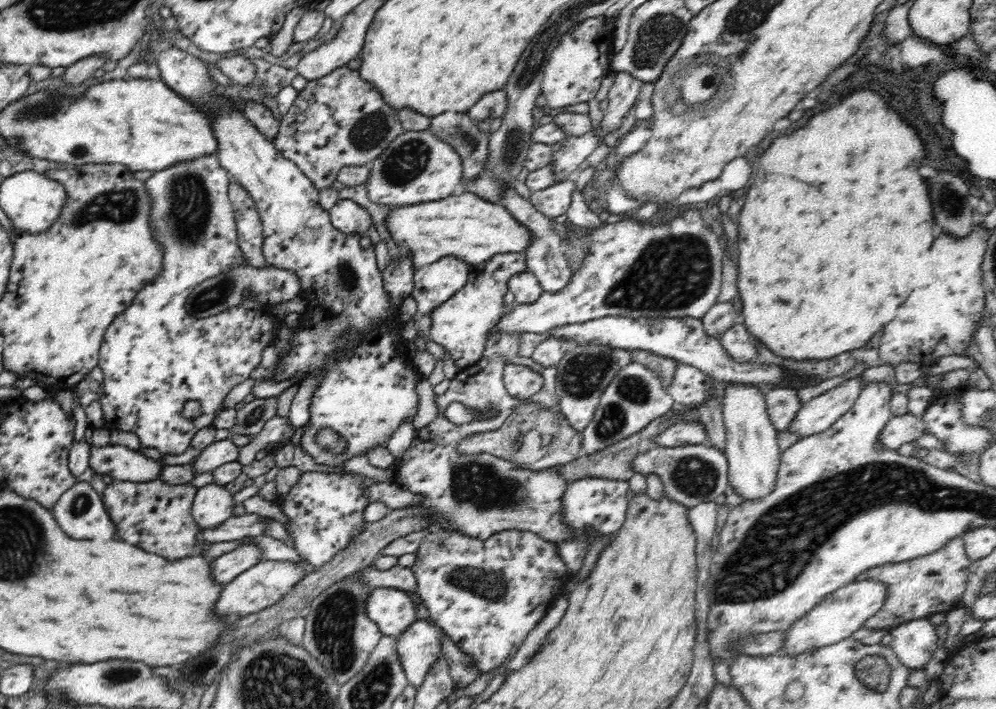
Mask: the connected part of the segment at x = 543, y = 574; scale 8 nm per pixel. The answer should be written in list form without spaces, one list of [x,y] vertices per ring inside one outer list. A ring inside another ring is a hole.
[[[436,528],[431,530],[430,533],[426,533],[426,536],[420,540],[420,544],[415,552],[415,561],[411,566],[412,574],[415,576],[417,582],[417,591],[424,603],[424,606],[428,607],[430,617],[435,624],[444,631],[444,636],[448,638],[449,642],[453,642],[460,652],[467,654],[473,662],[475,662],[475,668],[479,674],[490,674],[494,672],[496,668],[503,666],[504,668],[512,662],[512,658],[518,650],[528,632],[532,632],[538,623],[546,616],[546,613],[550,610],[551,606],[555,603],[558,597],[565,592],[565,586],[568,582],[571,582],[572,573],[568,570],[568,565],[560,558],[558,553],[558,545],[541,537],[532,531],[521,531],[520,529],[508,529],[500,532],[495,532],[490,538],[481,541],[480,539],[466,535],[466,533],[460,530]]]

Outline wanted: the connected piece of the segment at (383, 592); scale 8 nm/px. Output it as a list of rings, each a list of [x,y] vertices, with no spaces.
[[[373,588],[366,595],[364,608],[383,637],[397,637],[416,621],[411,598],[395,588]]]

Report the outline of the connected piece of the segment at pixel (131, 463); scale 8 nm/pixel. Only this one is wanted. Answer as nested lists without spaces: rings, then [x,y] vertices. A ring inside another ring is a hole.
[[[90,445],[89,448],[88,468],[94,470],[96,475],[104,476],[107,481],[148,482],[157,478],[162,465],[164,464],[154,463],[151,459],[146,459],[140,451],[131,450],[124,445]]]

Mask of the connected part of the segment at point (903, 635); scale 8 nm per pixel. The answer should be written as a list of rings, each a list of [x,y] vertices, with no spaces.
[[[919,618],[890,629],[892,652],[911,670],[922,669],[936,650],[936,620]]]

